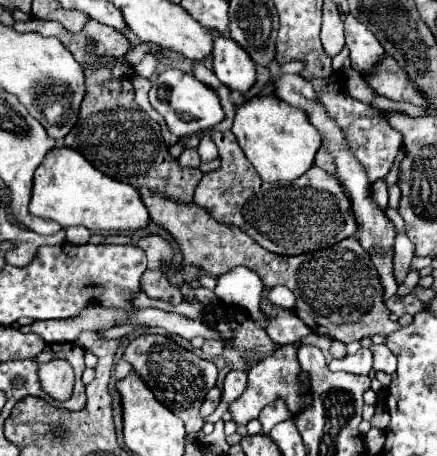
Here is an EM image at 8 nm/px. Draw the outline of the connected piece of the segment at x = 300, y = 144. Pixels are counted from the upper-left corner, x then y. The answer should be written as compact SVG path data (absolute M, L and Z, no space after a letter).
M257 97L245 105L237 105L237 115L231 129L245 157L251 161L263 181L293 181L305 175L315 163L315 153L321 147L321 135L311 125L305 111L299 111L279 97Z

